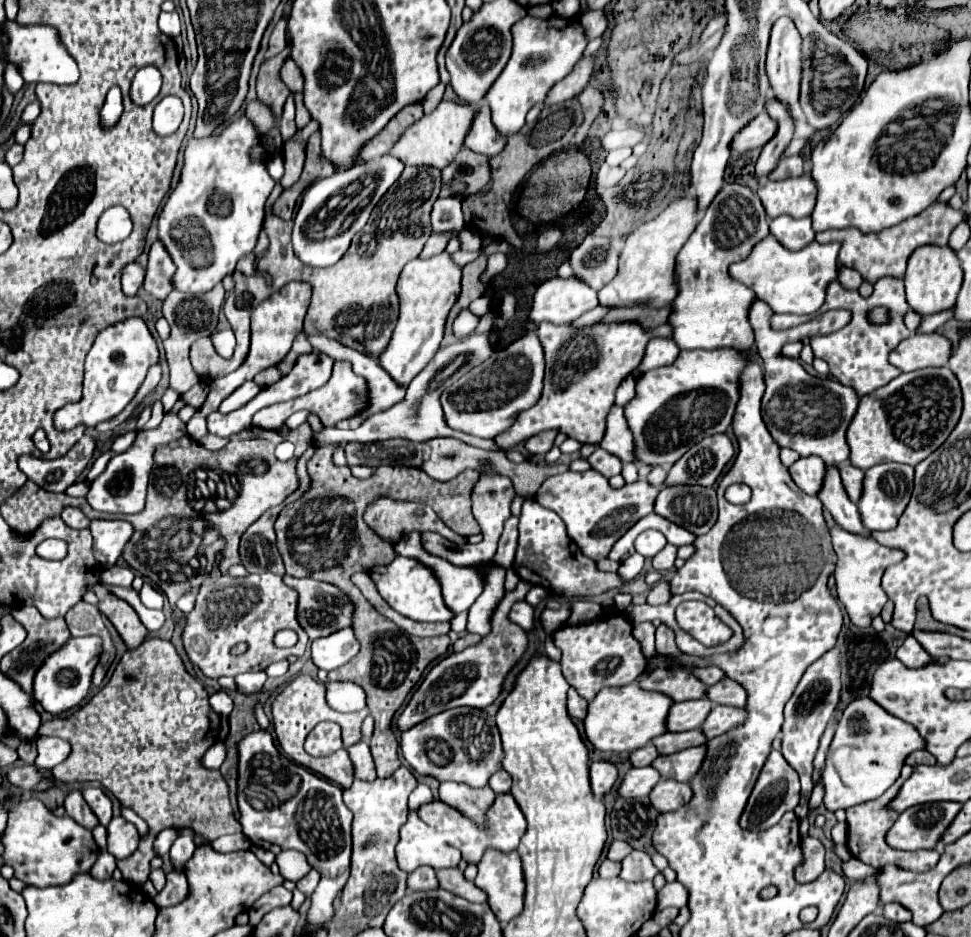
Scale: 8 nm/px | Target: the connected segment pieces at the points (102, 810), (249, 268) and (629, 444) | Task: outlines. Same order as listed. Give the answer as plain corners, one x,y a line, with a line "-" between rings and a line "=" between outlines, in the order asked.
86,788
84,790
84,800
92,808
92,812
98,816
100,824
108,826
108,822
112,820
112,802
104,794
104,790
102,788
=
250,252
250,254
246,254
242,260
238,260
238,266
236,266
236,270
240,270
242,274
252,274
254,272
254,262
256,262
256,254
254,252
=
614,406
608,414
606,422
606,434
600,446
614,456
618,456
622,462
636,462
634,456
634,434
630,434
630,428
624,418
624,410
620,406

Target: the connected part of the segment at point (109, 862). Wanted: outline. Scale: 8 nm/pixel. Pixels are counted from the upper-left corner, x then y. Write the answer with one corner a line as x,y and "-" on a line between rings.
104,850
104,852
100,852
98,860
94,862
90,874
98,880
106,880
106,878
112,878
114,870
116,870
116,860
114,860
114,856
110,856
110,852

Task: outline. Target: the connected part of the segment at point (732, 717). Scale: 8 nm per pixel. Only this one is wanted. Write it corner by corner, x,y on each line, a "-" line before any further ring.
714,706
702,724
702,732
712,740
714,736
726,734
730,728
746,722
746,710
734,706

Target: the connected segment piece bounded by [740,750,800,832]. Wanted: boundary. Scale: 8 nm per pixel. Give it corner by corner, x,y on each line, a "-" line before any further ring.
772,750
768,762
764,764
762,772
760,772
760,778
748,798
748,804
742,812
742,818
740,818
740,826
742,828
748,828
748,830
766,830
774,824
780,822
780,818
794,810
800,802
800,780
798,780
798,774
794,772
794,768
784,760
784,756
778,752
778,750

